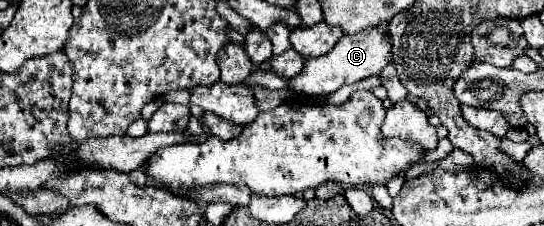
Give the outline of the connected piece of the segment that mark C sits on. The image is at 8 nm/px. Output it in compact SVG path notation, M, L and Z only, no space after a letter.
M369 27L355 35L345 35L337 41L337 45L321 57L307 59L303 71L297 77L287 79L289 89L305 95L329 95L337 91L345 83L355 83L369 75L379 75L381 69L391 61L391 43L377 27Z

